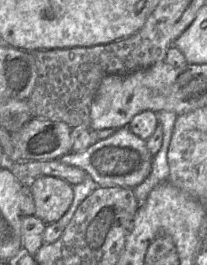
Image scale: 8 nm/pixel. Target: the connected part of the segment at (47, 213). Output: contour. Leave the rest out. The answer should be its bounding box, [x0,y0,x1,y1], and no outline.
[28,176,74,224]

